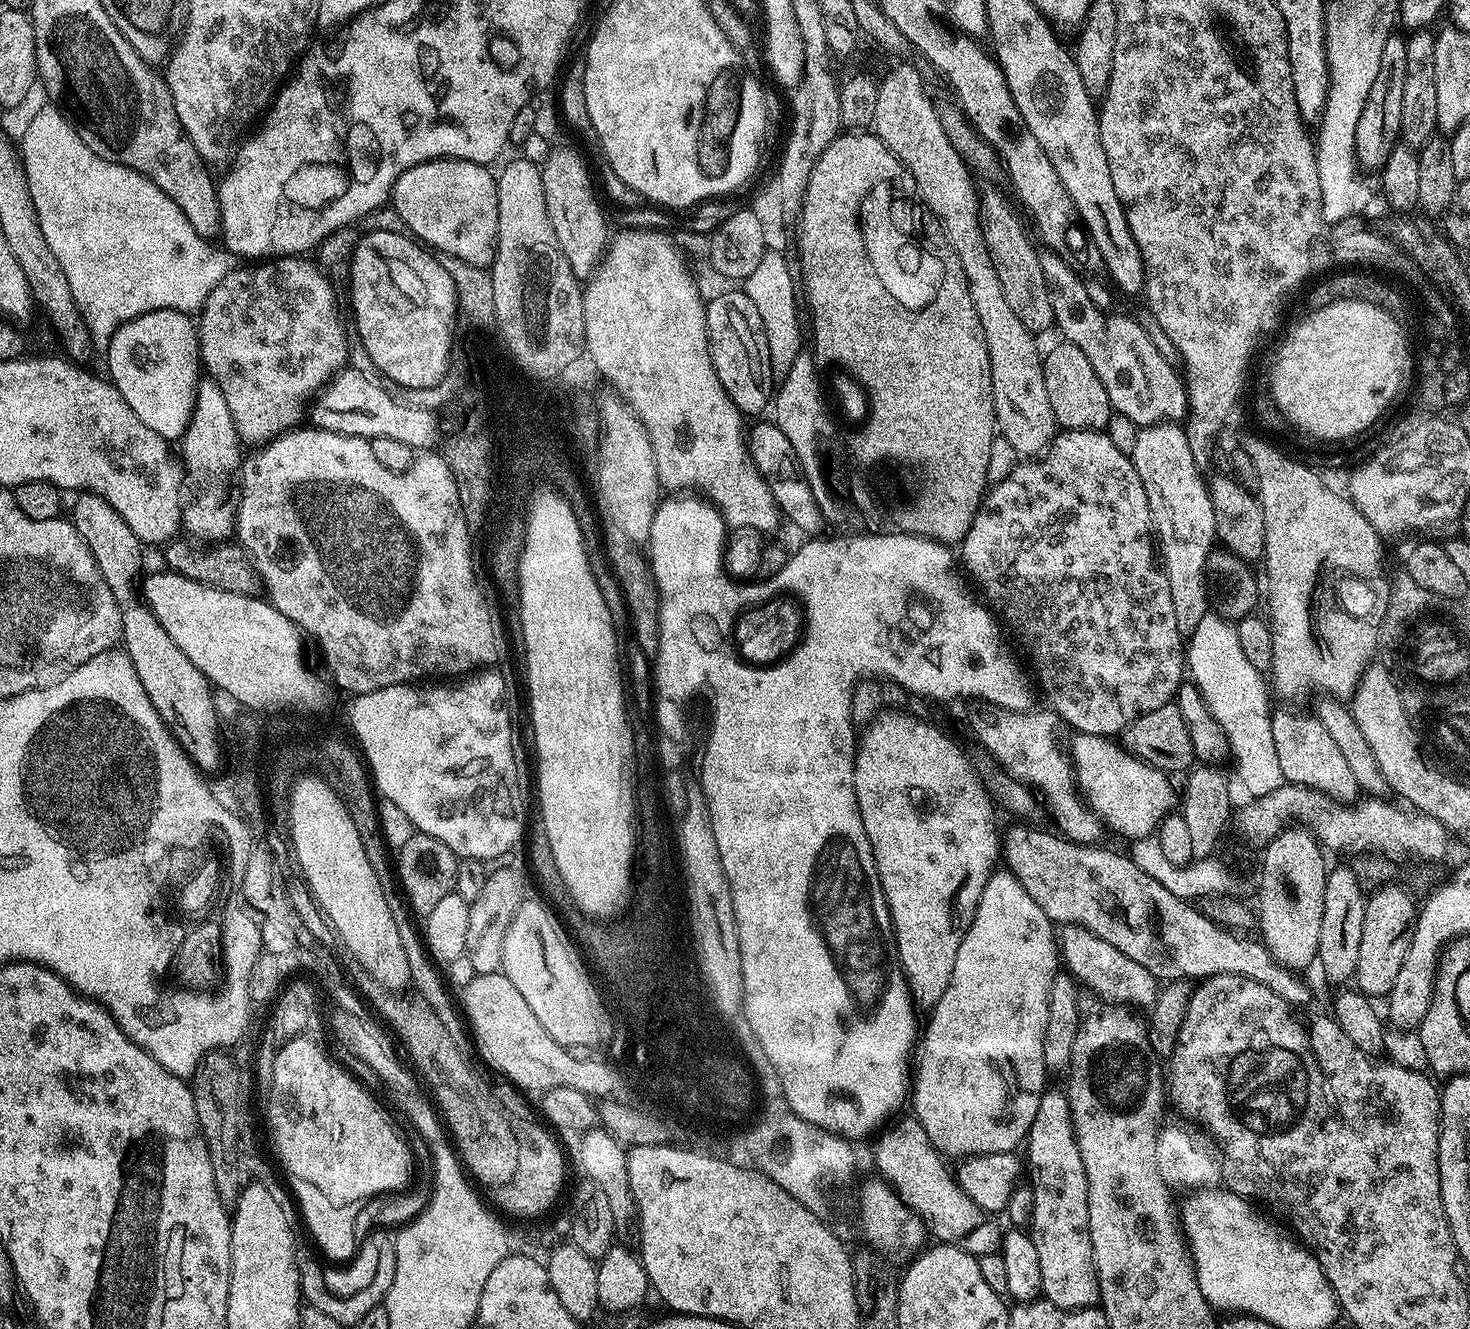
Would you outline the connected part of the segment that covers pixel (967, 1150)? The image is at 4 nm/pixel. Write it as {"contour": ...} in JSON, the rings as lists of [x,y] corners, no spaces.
{"contour":[[[1007,870],[993,872],[986,882],[986,890],[982,890],[982,898],[976,907],[972,924],[966,930],[962,942],[958,946],[958,958],[954,958],[954,974],[950,974],[950,986],[946,986],[946,994],[938,998],[931,1009],[932,1017],[928,1025],[923,1025],[922,1035],[918,1040],[918,1055],[914,1060],[914,1087],[910,1092],[910,1108],[914,1111],[915,1119],[926,1130],[933,1148],[945,1157],[984,1156],[988,1152],[1016,1152],[1025,1143],[1030,1126],[1034,1122],[1034,1114],[1038,1114],[1040,1099],[1046,1091],[1046,1073],[1042,1062],[1042,1034],[1046,1034],[1046,1014],[1050,1002],[1050,990],[1058,971],[1058,936],[1054,931],[1053,921],[1048,915],[1022,890],[1022,882]]]}

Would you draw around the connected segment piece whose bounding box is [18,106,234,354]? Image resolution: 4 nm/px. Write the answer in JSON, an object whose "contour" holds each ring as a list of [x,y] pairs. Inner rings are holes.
{"contour":[[[48,107],[52,108],[40,108],[29,118],[28,125],[24,128],[24,137],[18,140],[18,151],[20,159],[24,162],[26,182],[30,190],[30,198],[34,198],[34,210],[38,222],[42,226],[42,234],[46,234],[46,243],[50,245],[50,250],[54,250],[54,258],[58,258],[58,263],[62,265],[62,271],[66,273],[66,282],[70,282],[70,294],[74,294],[74,302],[86,322],[93,349],[97,353],[100,351],[100,354],[107,353],[116,331],[126,322],[130,322],[142,314],[150,314],[154,310],[199,313],[210,290],[214,290],[214,286],[218,286],[218,282],[222,282],[222,278],[226,278],[226,274],[232,271],[234,267],[232,253],[217,246],[211,240],[201,238],[198,230],[194,230],[194,226],[190,226],[190,218],[186,218],[186,214],[182,214],[182,210],[178,210],[178,205],[165,192],[158,190],[158,186],[154,186],[154,182],[150,182],[150,178],[121,164],[106,162],[106,158],[98,158],[98,154],[94,154],[94,150],[90,150],[90,146],[86,146],[86,142],[82,142],[82,138],[78,138],[67,115],[59,107]]]}

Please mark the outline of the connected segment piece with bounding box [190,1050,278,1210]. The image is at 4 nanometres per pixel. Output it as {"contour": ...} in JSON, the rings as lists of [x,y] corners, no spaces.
{"contour":[[[217,1050],[208,1053],[200,1061],[196,1075],[191,1077],[190,1087],[194,1098],[194,1110],[198,1114],[199,1126],[210,1155],[210,1166],[214,1173],[214,1186],[219,1201],[225,1209],[233,1209],[242,1192],[252,1179],[276,1192],[274,1174],[267,1160],[256,1148],[252,1128],[252,1104],[248,1101],[248,1088],[240,1068],[228,1057],[229,1053]]]}

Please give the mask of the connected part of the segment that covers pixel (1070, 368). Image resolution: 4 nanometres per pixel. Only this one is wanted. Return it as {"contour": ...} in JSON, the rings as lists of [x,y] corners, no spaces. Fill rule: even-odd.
{"contour":[[[1067,342],[1059,343],[1042,356],[1046,398],[1050,398],[1050,410],[1054,410],[1057,425],[1064,430],[1107,429],[1113,423],[1114,411],[1105,386],[1102,386],[1094,367],[1090,366],[1089,359],[1078,346]]]}

